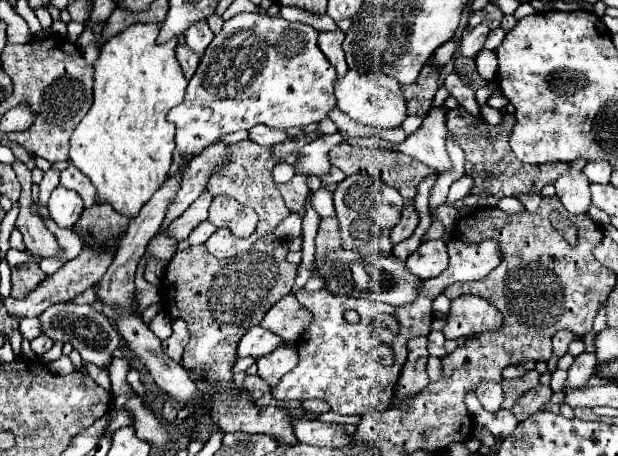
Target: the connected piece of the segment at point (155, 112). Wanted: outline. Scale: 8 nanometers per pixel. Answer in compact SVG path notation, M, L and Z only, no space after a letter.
M135 24L121 32L121 36L111 38L103 44L95 68L95 86L93 86L93 106L87 116L79 122L71 136L69 158L97 188L97 198L113 206L115 212L135 218L139 208L155 194L159 184L167 178L173 160L173 134L167 114L173 106L183 102L187 80L183 78L181 66L175 58L177 40L171 44L157 46L155 36L159 34L157 24Z

